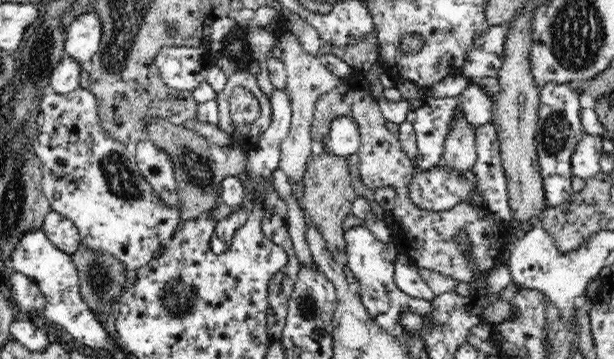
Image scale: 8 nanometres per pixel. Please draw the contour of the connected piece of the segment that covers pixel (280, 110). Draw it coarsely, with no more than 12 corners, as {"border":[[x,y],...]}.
{"border":[[274,88],[271,124],[247,152],[245,172],[272,180],[291,124],[286,88]]}

